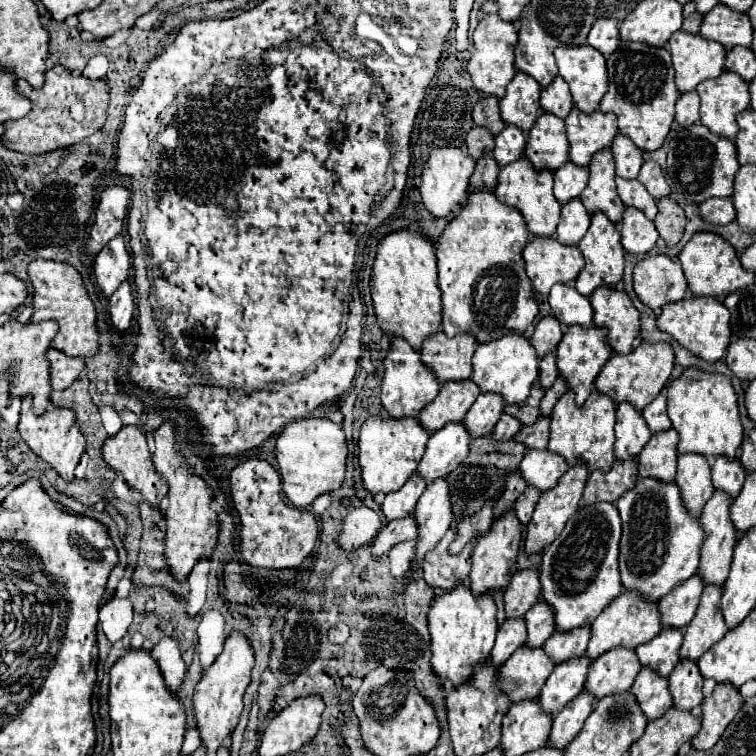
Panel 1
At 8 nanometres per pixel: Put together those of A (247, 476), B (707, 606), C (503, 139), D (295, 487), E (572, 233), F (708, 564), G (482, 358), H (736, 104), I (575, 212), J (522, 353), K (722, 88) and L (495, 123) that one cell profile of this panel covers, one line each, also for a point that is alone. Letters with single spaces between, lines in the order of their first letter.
A
B
C
D
E I
F
G J
H K
L

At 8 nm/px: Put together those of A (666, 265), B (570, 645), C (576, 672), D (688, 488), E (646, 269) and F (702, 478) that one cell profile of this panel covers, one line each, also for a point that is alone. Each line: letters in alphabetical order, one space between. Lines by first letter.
A E
B
C
D F

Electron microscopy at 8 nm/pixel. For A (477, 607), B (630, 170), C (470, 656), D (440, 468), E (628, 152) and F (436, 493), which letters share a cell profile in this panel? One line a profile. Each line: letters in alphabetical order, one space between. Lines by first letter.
A C
B E
D
F

